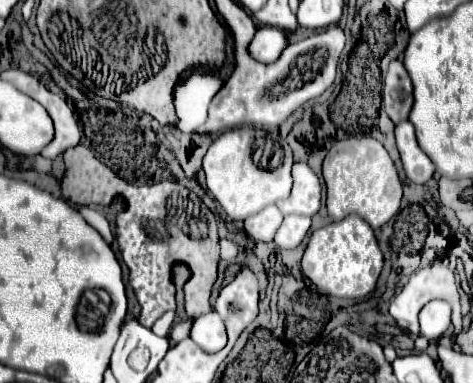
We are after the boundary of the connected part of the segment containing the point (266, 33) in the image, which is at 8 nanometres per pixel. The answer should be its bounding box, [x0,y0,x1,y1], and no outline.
[248,24,288,64]

